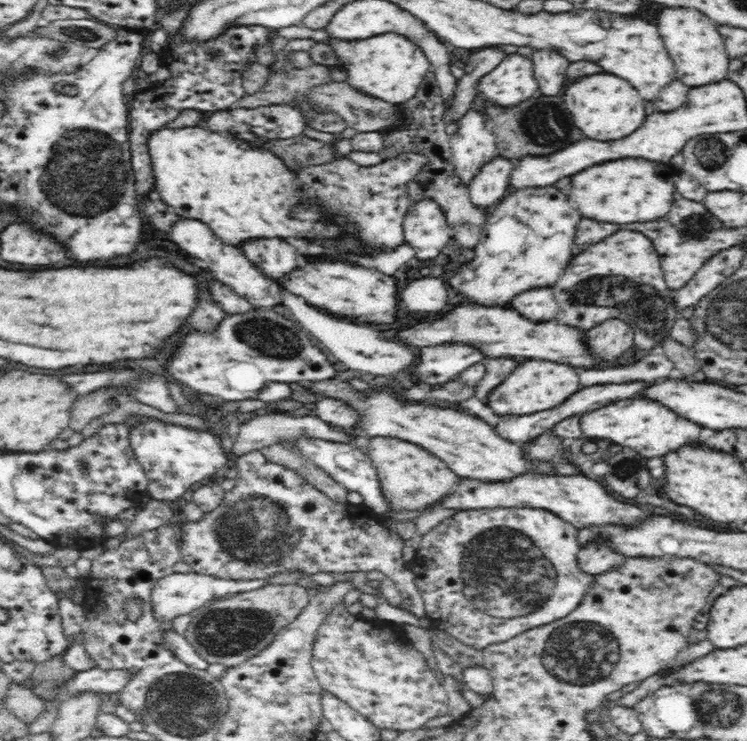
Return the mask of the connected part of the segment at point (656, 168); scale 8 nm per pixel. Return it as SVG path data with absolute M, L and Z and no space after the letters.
M624 158L574 174L568 198L584 218L600 222L604 220L612 224L650 222L670 212L674 202L674 184L670 180L670 168L666 164L656 164L640 158Z

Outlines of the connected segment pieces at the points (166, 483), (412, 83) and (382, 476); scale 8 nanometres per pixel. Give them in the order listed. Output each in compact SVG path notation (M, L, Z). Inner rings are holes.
M149 420L134 429L129 429L130 447L140 461L149 480L148 494L154 500L173 502L197 482L219 475L218 470L233 465L233 456L224 451L222 439L210 432L197 431L159 420Z
M385 32L368 38L368 40L329 39L334 53L338 55L342 68L348 75L346 82L358 91L378 97L393 105L405 103L410 100L419 89L425 74L432 70L431 62L424 51L413 40L394 32Z
M372 438L367 455L377 469L382 495L391 510L414 511L442 503L459 486L460 477L437 456L404 440Z

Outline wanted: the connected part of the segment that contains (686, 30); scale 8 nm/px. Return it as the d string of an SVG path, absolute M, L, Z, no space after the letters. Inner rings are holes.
M666 8L658 16L660 36L674 60L676 78L686 86L704 86L726 78L728 56L724 50L724 40L708 16L694 8Z

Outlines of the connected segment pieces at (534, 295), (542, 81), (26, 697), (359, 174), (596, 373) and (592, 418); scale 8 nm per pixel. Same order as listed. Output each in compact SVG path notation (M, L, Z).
M538 288L538 290L524 292L522 296L516 296L510 306L534 322L554 320L558 316L558 304L550 288Z
M535 50L532 53L534 78L544 96L556 96L566 82L568 60L554 50Z
M11 682L7 695L3 700L5 708L9 709L22 721L30 724L39 713L45 711L43 699L39 698L31 688Z
M198 126L156 130L148 140L148 148L154 170L154 188L160 194L160 200L172 206L174 212L182 218L202 220L224 244L232 246L240 246L250 238L274 236L339 239L345 235L346 227L354 227L354 235L366 247L366 251L397 247L405 242L403 222L412 203L407 193L407 184L427 161L422 153L404 152L396 158L366 167L344 156L294 172L269 150L258 149L254 145L240 142L240 138L232 140Z
M660 354L644 356L640 362L622 368L608 368L608 370L584 370L578 368L582 386L592 384L624 384L624 382L654 382L658 378L668 378L674 370L674 364Z
M620 400L614 404L608 404L604 408L598 408L594 412L588 412L580 418L580 428L586 438L602 438L612 440L618 446L626 446L636 450L644 458L654 456L666 456L668 452L678 450L680 446L698 442L700 426L676 416L672 410L662 408L658 402L652 400Z

